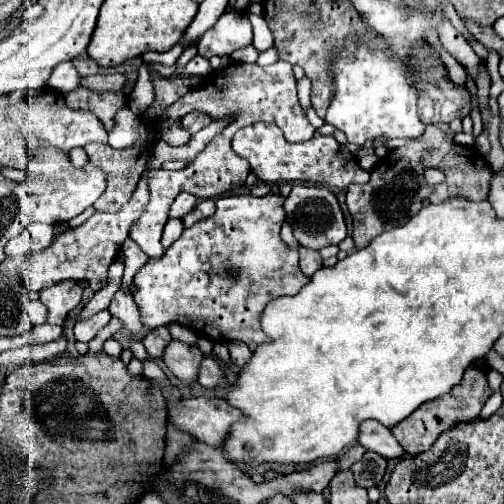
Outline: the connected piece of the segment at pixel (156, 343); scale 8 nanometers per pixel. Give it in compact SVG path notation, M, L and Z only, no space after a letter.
M167 327L153 329L153 331L149 331L149 333L143 337L143 345L145 345L147 353L149 353L153 359L161 359L161 357L163 357L163 349L167 347L169 341L171 341L171 335L169 335L169 329L167 329Z

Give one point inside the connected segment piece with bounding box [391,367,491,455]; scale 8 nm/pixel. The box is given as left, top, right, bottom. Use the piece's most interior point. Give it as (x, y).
(415, 434)

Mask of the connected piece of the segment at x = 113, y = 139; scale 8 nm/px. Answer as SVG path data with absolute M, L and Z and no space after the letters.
M127 107L115 115L115 127L109 135L109 145L113 149L127 149L127 147L143 141L147 135L149 135L147 125L141 123L139 117Z

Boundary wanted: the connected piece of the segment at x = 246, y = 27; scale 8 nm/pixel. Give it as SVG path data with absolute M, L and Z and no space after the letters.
M227 11L221 15L215 27L199 39L197 53L205 59L215 55L231 55L235 49L251 45L252 40L253 28L248 15L243 11Z

